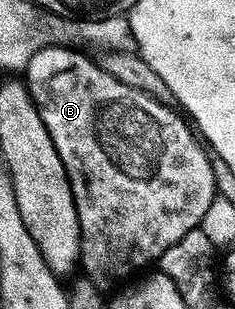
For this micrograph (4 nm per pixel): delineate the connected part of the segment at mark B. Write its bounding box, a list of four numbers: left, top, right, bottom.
[26,44,218,288]

